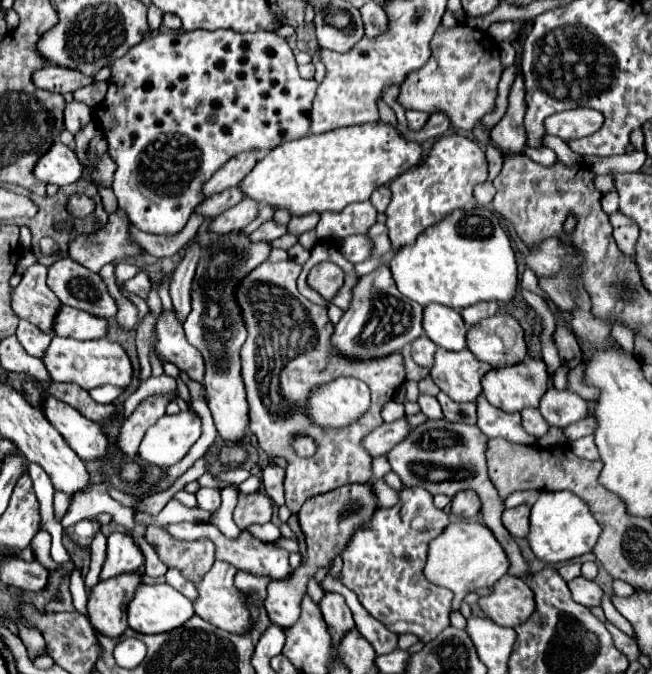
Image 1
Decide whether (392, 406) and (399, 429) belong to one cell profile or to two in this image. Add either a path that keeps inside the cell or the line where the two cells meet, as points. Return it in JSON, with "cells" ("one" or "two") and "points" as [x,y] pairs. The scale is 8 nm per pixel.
{"cells":"two","points":[[383,423],[390,423],[394,420],[399,420],[403,415],[405,415]]}

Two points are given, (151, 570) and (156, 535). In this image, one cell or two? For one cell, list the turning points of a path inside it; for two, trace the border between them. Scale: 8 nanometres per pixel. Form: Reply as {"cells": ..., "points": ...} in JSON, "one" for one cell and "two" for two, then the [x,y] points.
{"cells":"two","points":[[155,550],[156,554],[158,555],[158,558],[160,558],[160,560],[162,560],[162,562],[169,567]]}

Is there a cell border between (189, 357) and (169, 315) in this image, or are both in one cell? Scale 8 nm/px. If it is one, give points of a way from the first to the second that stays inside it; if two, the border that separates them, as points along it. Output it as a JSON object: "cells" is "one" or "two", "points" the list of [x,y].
{"cells":"one","points":[[172,343]]}

